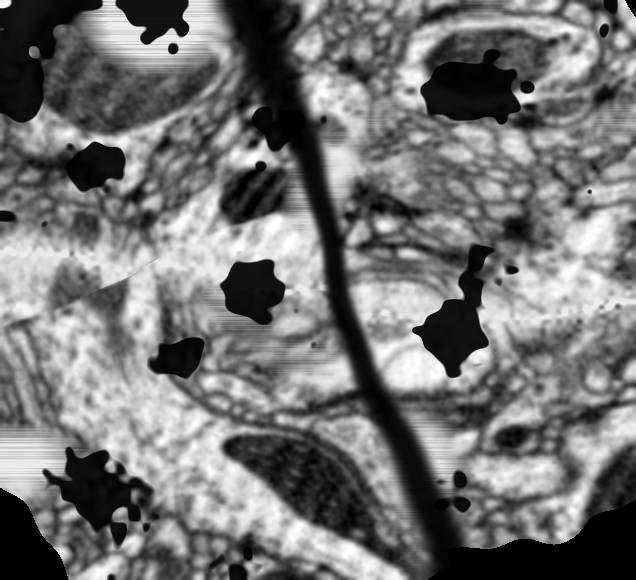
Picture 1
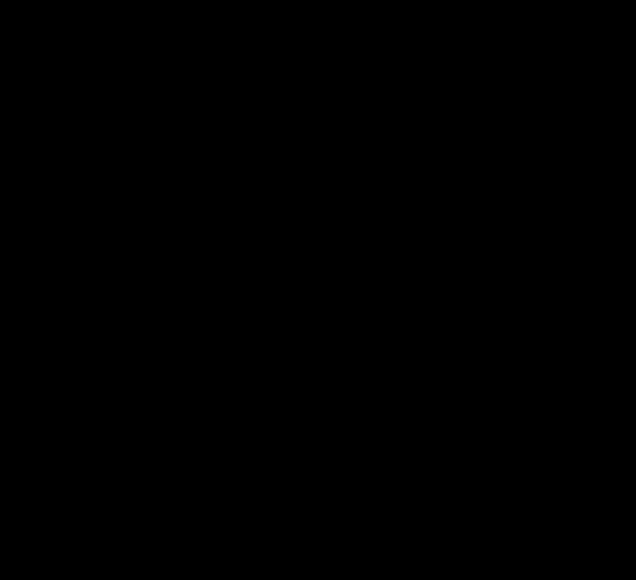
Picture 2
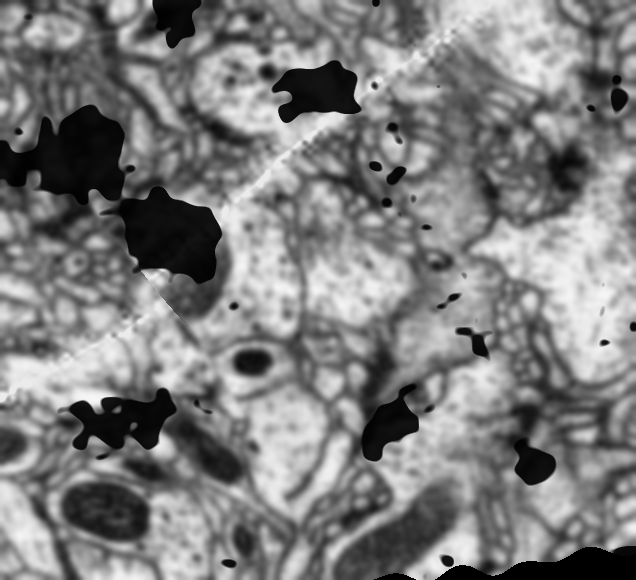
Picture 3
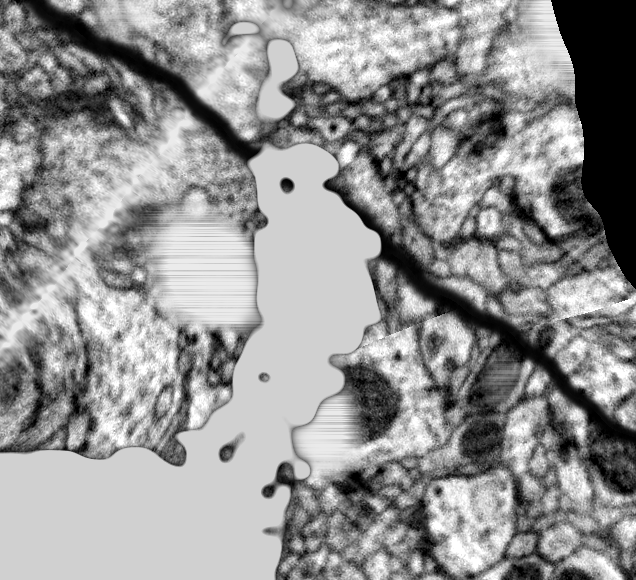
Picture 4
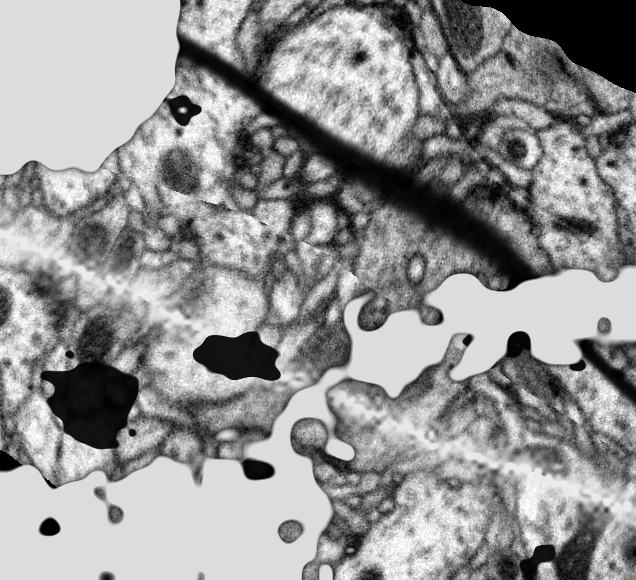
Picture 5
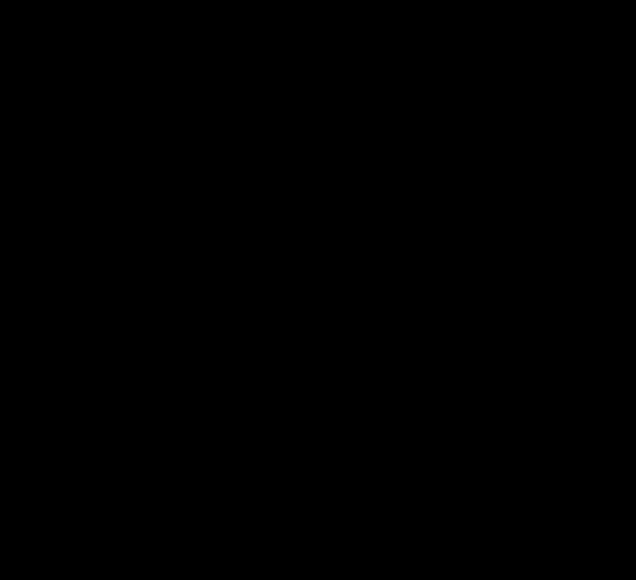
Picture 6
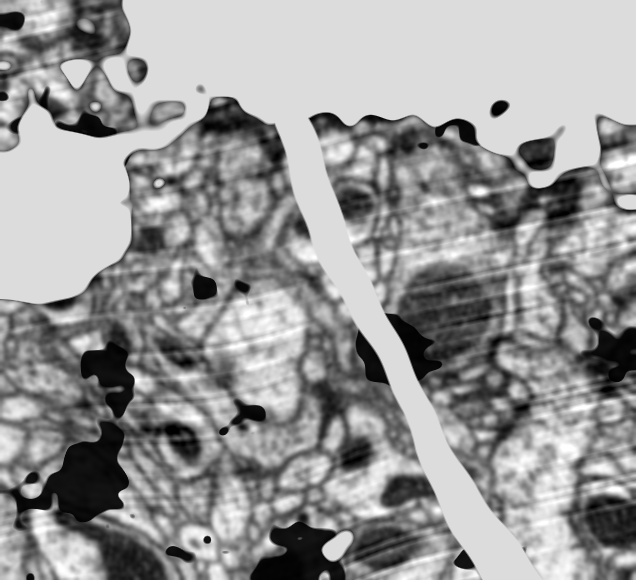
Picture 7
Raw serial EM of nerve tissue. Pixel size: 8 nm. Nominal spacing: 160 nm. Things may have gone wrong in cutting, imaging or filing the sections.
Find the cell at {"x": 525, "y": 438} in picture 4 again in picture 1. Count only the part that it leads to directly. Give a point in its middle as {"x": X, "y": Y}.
{"x": 311, "y": 46}

